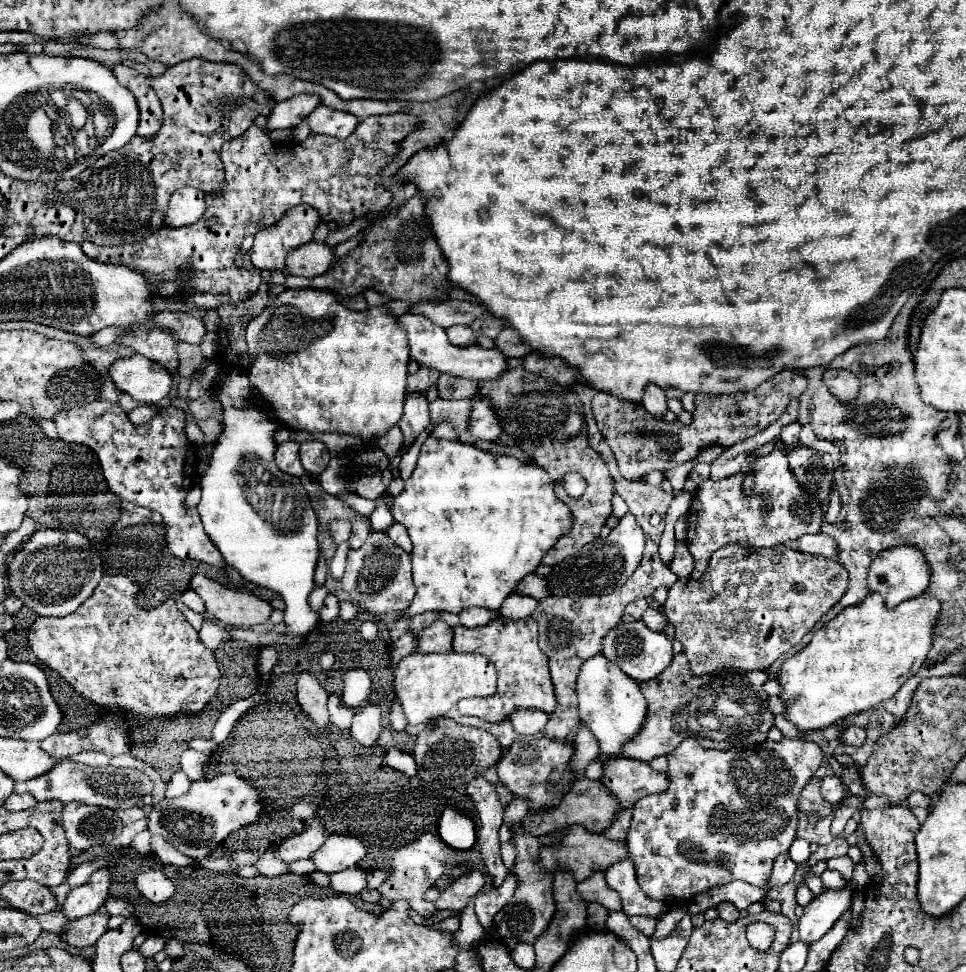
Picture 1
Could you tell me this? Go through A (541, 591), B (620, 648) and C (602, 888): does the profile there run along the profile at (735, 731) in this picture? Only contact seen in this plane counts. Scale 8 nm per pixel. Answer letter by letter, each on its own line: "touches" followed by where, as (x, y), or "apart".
A: apart
B: touches (659, 674)
C: apart

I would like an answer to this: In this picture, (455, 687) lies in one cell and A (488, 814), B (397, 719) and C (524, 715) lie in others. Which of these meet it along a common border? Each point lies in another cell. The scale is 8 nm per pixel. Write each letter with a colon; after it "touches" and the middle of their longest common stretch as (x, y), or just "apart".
A: apart
B: touches (403, 712)
C: apart

